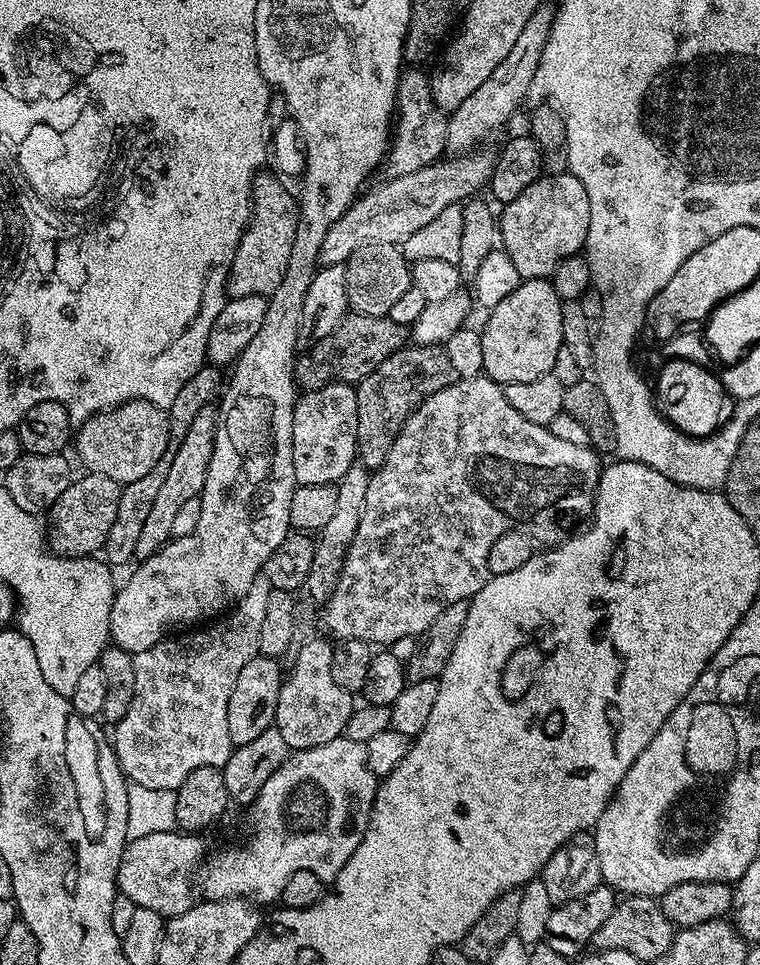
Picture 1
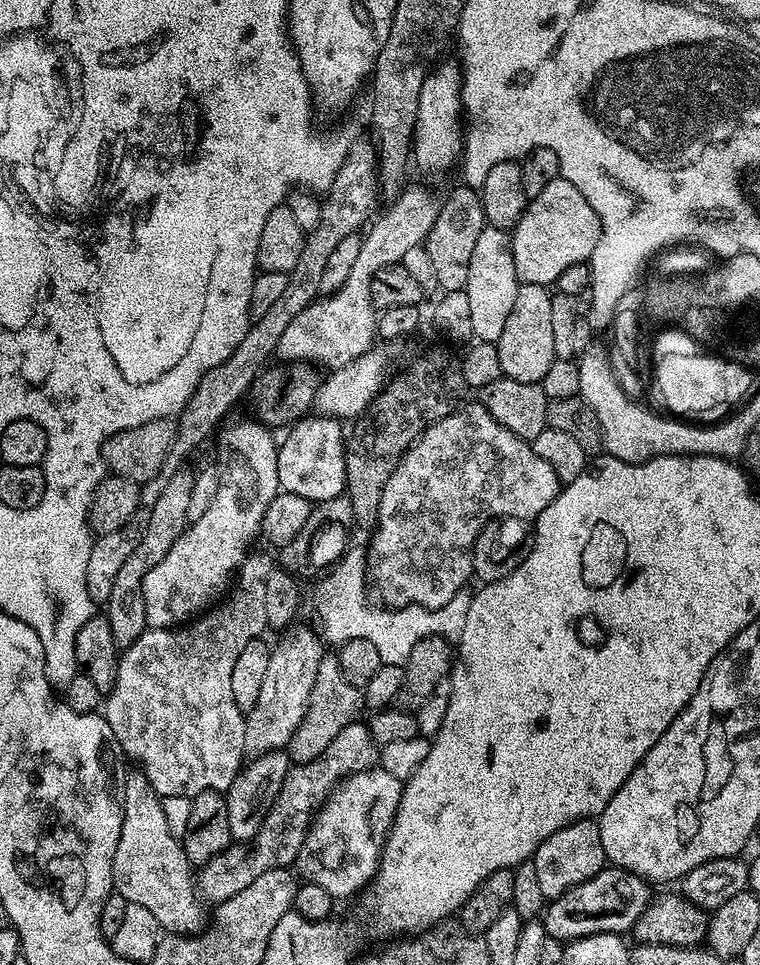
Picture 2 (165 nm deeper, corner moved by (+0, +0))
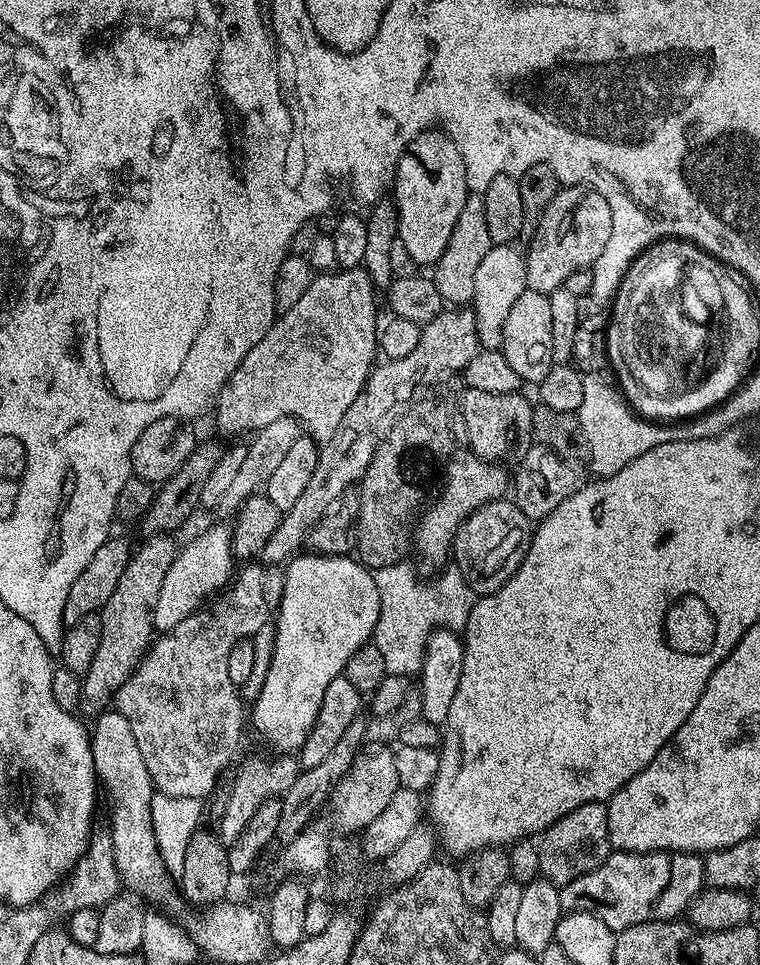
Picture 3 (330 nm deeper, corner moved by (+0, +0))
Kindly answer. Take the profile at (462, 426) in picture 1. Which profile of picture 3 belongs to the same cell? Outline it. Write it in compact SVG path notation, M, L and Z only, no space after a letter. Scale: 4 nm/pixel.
M471 454L457 455L447 465L448 481L444 489L423 509L418 523L414 528L414 552L420 555L420 560L428 568L440 570L449 563L452 551L452 540L462 526L462 522L471 512L478 510L483 504L491 500L499 500L509 491L510 476L499 464L492 464L489 460L480 460Z

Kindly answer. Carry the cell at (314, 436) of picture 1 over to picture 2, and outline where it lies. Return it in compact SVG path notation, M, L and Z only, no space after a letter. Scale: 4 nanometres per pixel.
M308 414L287 429L285 440L279 441L278 482L281 492L298 494L298 498L311 500L313 505L326 502L346 492L346 443L339 419L319 414Z

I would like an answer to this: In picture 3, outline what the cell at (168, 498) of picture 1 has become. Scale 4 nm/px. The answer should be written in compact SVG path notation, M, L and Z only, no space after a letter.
M172 534L147 537L143 541L145 544L137 547L128 557L126 570L122 570L122 578L118 578L118 590L110 594L110 602L106 602L106 606L98 613L98 654L94 654L94 663L80 681L79 711L85 712L90 718L96 718L113 707L117 690L132 677L134 669L145 659L153 643L154 606L158 606L158 594L162 594L166 570L170 570L178 551L176 539Z

